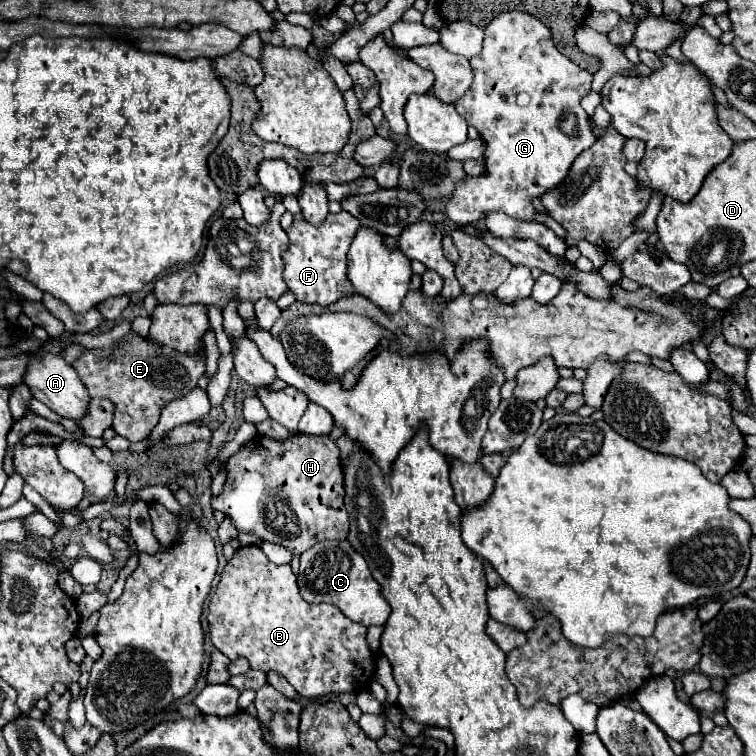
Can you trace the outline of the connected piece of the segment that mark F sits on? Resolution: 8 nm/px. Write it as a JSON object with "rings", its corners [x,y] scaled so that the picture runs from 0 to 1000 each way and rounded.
{"rings":[[[460,280],[434,283],[426,299],[407,296],[397,283],[389,286],[389,299],[381,304],[384,325],[373,336],[376,341],[376,373],[389,386],[392,397],[399,402],[423,402],[426,407],[442,402],[444,397],[468,389],[458,368],[458,336],[466,315],[479,302],[474,288]]]}

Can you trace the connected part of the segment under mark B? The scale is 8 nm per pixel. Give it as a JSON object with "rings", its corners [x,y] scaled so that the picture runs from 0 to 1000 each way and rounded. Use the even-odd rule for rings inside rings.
{"rings":[[[344,722],[315,725],[310,738],[299,746],[286,786],[278,794],[278,844],[280,852],[304,873],[323,868],[331,873],[331,884],[370,889],[397,921],[418,923],[437,915],[471,915],[489,905],[495,897],[497,870],[484,852],[484,828],[476,828],[458,817],[439,799],[413,802],[397,788],[392,762],[384,749],[368,749],[354,741]]]}

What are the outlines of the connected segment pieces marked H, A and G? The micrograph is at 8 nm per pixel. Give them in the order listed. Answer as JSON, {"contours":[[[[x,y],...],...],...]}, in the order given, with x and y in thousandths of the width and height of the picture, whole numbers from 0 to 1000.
{"contours":[[[[392,574],[384,582],[365,585],[349,577],[339,577],[325,585],[302,608],[302,635],[291,656],[280,659],[280,672],[296,677],[315,704],[331,704],[347,714],[373,720],[389,735],[413,725],[426,714],[458,714],[460,709],[460,677],[455,672],[455,627],[450,616],[447,590],[434,577]]],[[[61,468],[56,476],[42,476],[32,495],[32,508],[40,513],[40,519],[48,529],[58,532],[66,542],[71,542],[82,553],[106,556],[106,553],[111,553],[111,542],[116,542],[116,532],[119,532],[116,516],[106,505],[101,489],[95,489],[95,484],[90,484],[82,471]]],[[[664,16],[659,19],[646,34],[643,34],[643,48],[640,48],[640,63],[635,69],[635,74],[624,77],[622,85],[624,85],[624,93],[627,93],[627,111],[622,114],[622,119],[601,138],[603,146],[616,156],[616,161],[627,169],[632,169],[635,180],[640,183],[643,188],[643,228],[635,230],[635,233],[619,233],[619,241],[608,241],[608,246],[603,246],[603,251],[598,254],[598,262],[593,262],[590,267],[590,286],[601,294],[601,296],[608,296],[608,299],[619,299],[619,296],[630,296],[635,288],[643,288],[646,283],[651,280],[669,280],[672,286],[683,288],[683,291],[696,291],[696,294],[706,294],[709,291],[709,275],[704,270],[706,262],[717,262],[725,251],[730,251],[730,246],[738,246],[749,233],[751,233],[751,225],[757,222],[757,214],[762,212],[762,206],[780,196],[786,188],[788,188],[788,180],[783,177],[780,167],[778,167],[778,151],[770,146],[767,140],[767,132],[770,127],[775,127],[780,122],[780,111],[783,111],[783,98],[778,98],[775,93],[770,93],[767,87],[762,87],[757,79],[751,79],[746,71],[738,69],[738,63],[733,61],[733,53],[730,53],[730,42],[722,32],[717,32],[709,21],[704,19],[696,19],[696,16]]]]}

